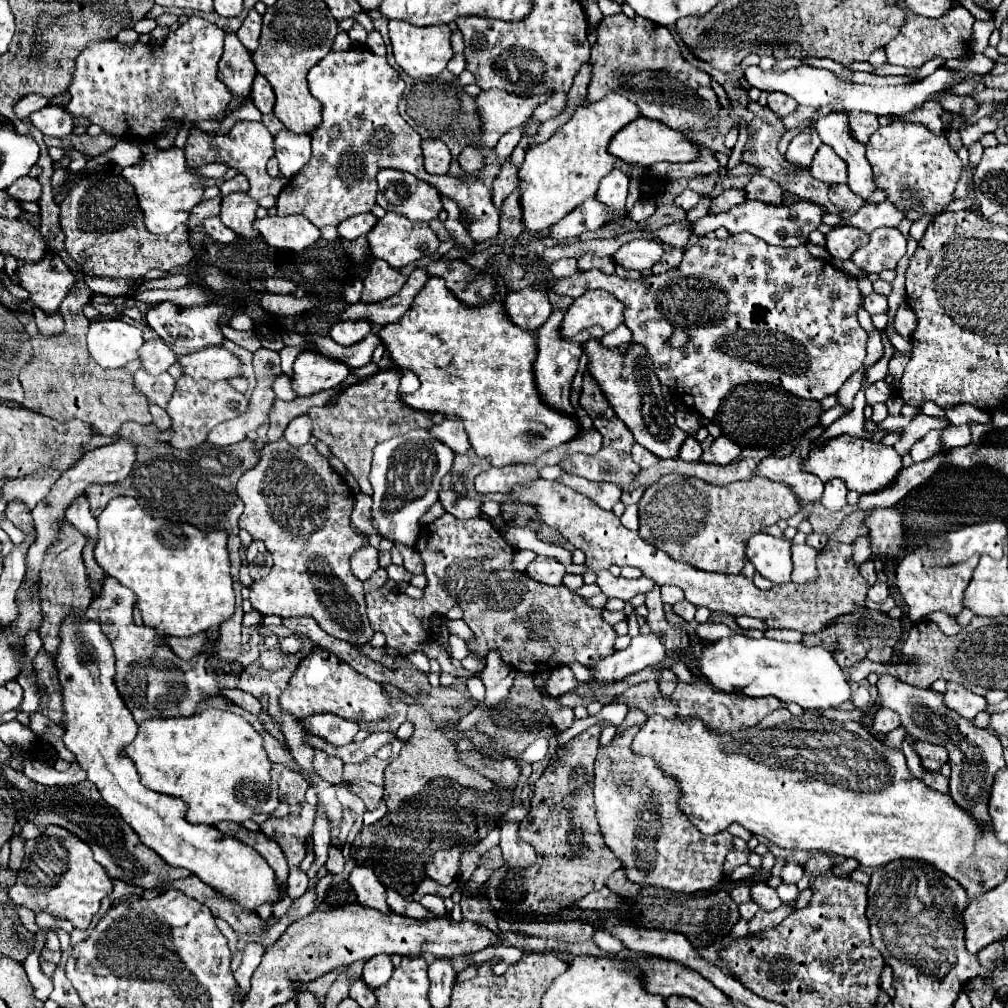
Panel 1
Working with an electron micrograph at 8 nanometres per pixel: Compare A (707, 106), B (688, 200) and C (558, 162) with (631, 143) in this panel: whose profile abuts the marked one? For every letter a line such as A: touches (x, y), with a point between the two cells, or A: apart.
A: touches (660, 122)
B: apart
C: touches (614, 135)

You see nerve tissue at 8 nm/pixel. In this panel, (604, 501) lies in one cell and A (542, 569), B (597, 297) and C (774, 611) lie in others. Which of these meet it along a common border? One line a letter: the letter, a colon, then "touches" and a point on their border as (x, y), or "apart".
A: apart
B: apart
C: touches (591, 499)

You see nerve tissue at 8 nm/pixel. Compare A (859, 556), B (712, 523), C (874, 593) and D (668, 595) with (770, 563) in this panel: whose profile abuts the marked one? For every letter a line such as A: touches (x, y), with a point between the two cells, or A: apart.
A: apart
B: touches (754, 534)
C: apart
D: apart

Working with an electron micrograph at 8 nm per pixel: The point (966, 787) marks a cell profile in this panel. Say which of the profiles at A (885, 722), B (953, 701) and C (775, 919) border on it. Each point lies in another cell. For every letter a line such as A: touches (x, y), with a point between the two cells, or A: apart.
A: touches (894, 711)
B: touches (952, 710)
C: apart

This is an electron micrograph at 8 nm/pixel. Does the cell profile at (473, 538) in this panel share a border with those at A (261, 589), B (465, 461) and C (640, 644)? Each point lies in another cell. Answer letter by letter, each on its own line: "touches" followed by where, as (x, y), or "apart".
A: touches (367, 615)
B: touches (461, 519)
C: touches (601, 659)

